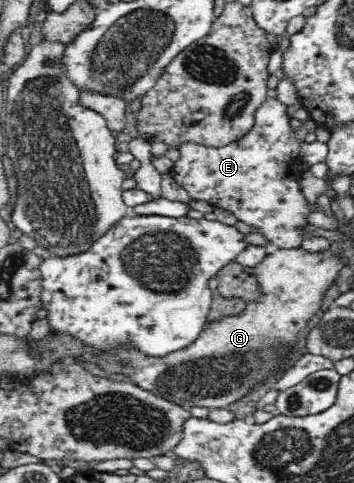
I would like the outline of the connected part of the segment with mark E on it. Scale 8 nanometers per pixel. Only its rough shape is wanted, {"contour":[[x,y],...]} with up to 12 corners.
{"contour":[[267,99],[226,145],[177,145],[167,174],[279,249],[308,238],[300,144]]}

